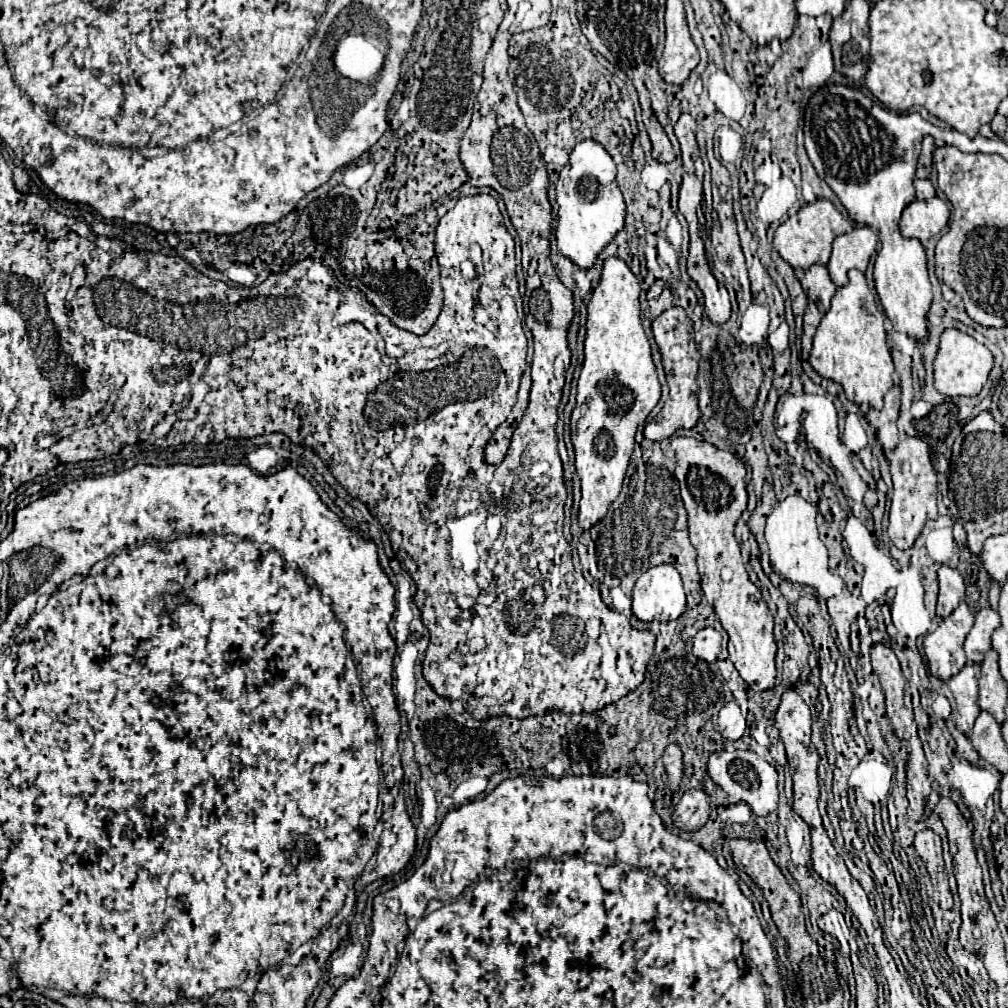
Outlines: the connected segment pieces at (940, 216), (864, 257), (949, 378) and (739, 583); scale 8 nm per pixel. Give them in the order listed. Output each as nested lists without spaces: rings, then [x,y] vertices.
[[[938,196],[932,200],[914,200],[902,212],[900,232],[906,238],[918,238],[922,244],[926,244],[932,236],[940,234],[942,228],[946,228],[948,218],[950,210]]]
[[[860,226],[848,234],[838,236],[832,244],[832,256],[826,266],[832,282],[836,286],[846,286],[850,270],[856,268],[860,272],[866,272],[868,262],[876,252],[876,244],[878,236],[868,226]]]
[[[944,330],[940,340],[940,350],[934,360],[934,386],[940,394],[950,398],[976,396],[984,388],[992,366],[994,366],[994,356],[986,346],[978,344],[972,336],[960,330]]]
[[[676,436],[672,438],[676,452],[676,478],[680,482],[682,502],[688,510],[690,542],[698,552],[698,570],[702,576],[702,590],[706,600],[714,606],[714,612],[728,632],[730,660],[740,676],[754,692],[774,688],[776,678],[776,642],[774,642],[774,618],[760,596],[760,590],[750,582],[740,556],[740,544],[734,538],[734,526],[748,504],[744,484],[744,464],[726,450],[716,448],[710,442]]]

